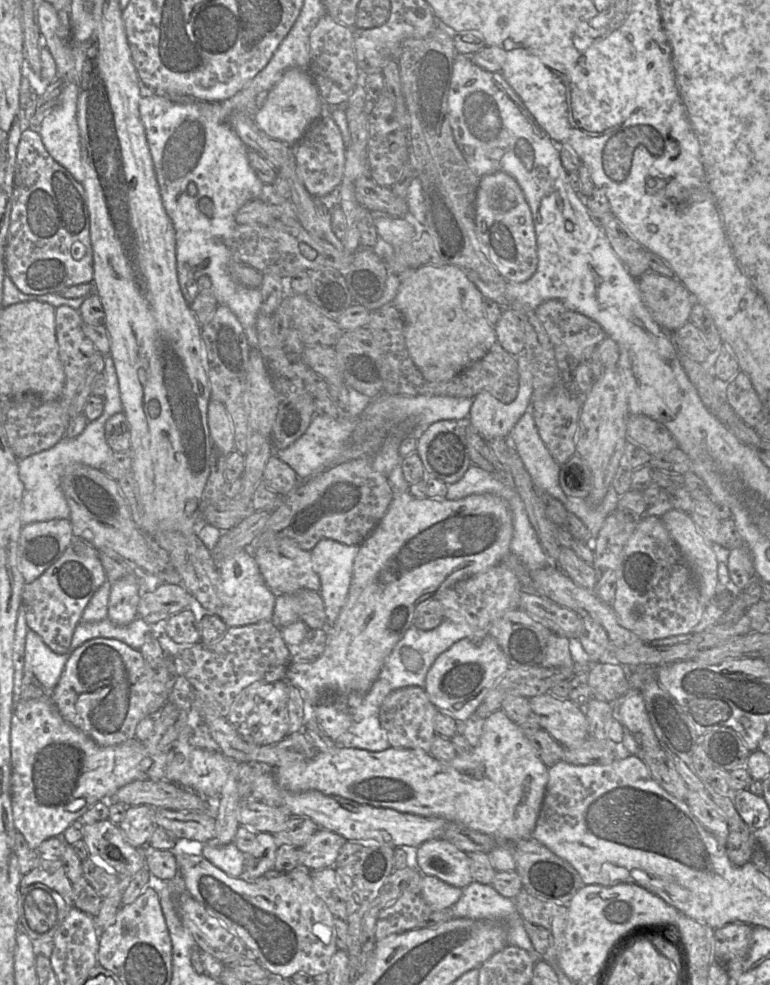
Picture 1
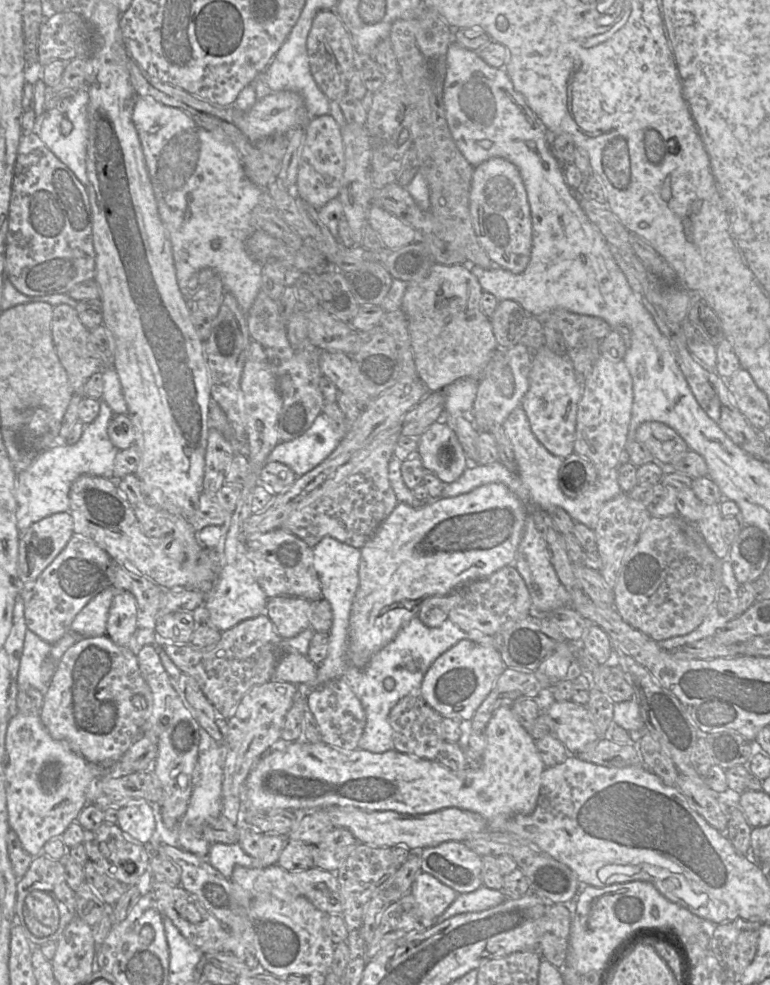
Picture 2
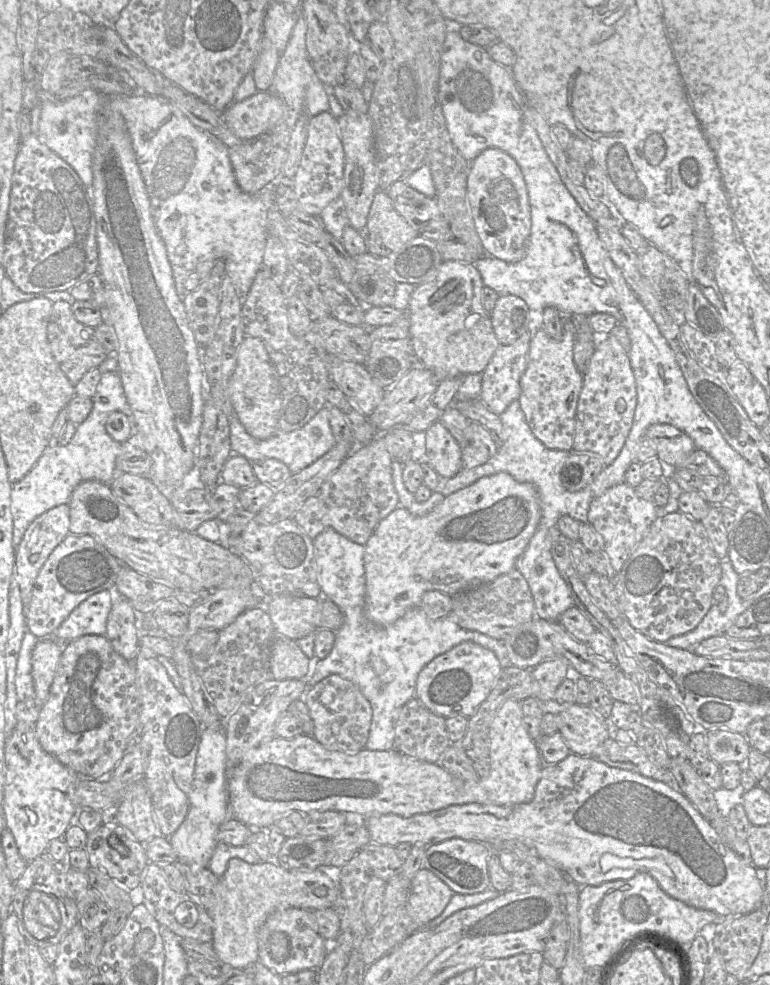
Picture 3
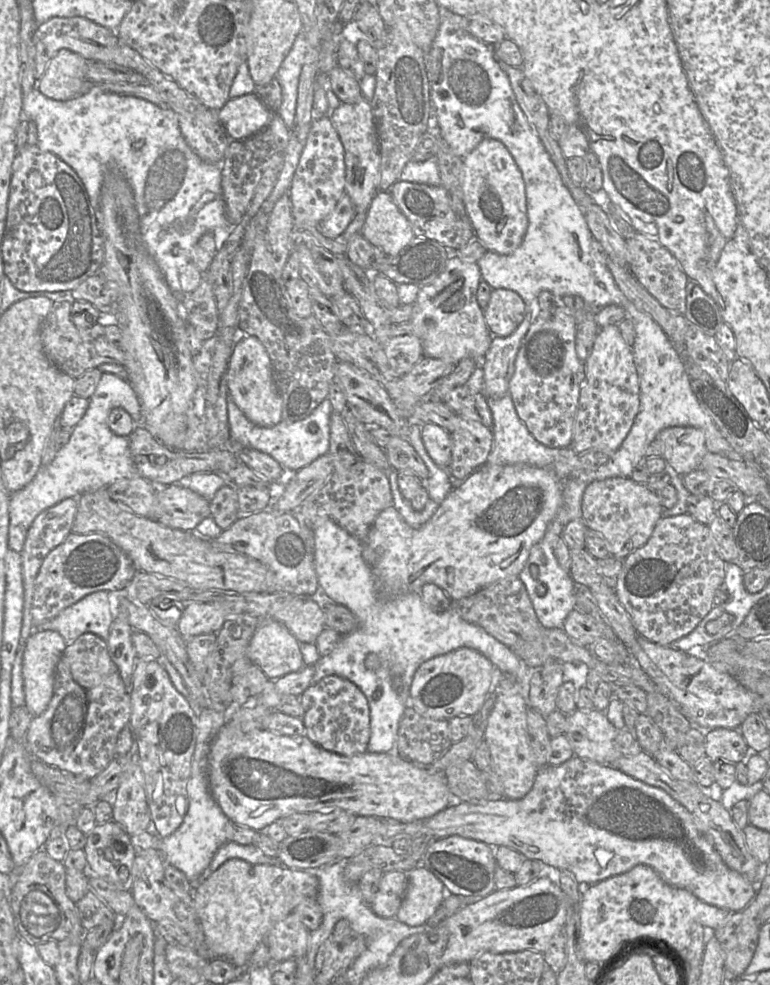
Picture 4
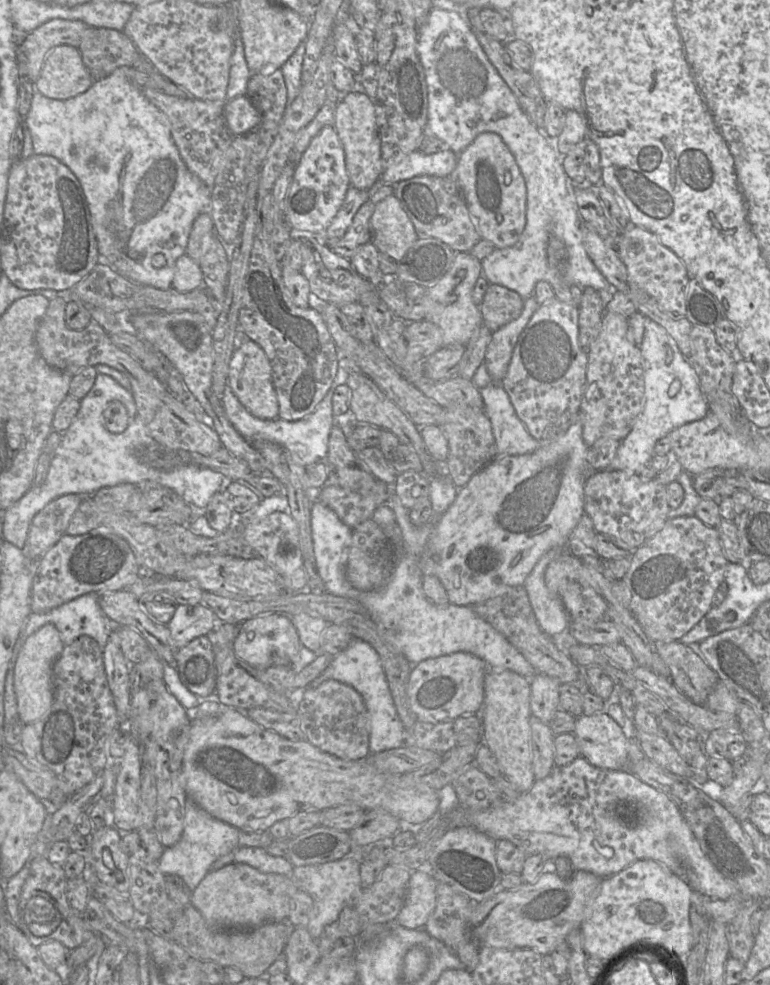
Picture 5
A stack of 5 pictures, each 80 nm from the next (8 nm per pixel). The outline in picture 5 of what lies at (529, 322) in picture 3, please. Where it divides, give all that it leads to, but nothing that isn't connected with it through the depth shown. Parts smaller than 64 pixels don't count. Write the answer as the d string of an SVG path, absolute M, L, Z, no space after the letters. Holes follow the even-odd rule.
M489 284L480 312L483 324L491 331L517 319L523 309L524 300L515 291L497 284Z

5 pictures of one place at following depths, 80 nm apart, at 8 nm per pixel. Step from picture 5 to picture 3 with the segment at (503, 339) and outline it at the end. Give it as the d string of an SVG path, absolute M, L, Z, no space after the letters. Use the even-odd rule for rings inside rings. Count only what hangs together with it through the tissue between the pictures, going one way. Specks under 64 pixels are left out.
M527 330L514 343L499 345L481 374L479 398L498 416L520 396L520 379L527 367L533 332Z

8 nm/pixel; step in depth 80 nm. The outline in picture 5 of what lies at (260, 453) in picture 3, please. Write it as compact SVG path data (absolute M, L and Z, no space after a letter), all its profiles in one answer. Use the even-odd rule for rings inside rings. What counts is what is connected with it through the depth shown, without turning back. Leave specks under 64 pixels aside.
M340 359L337 375L326 396L310 415L298 421L286 421L280 418L266 420L254 416L241 404L228 385L225 388L221 401L228 420L247 441L264 440L273 442L281 446L294 463L307 467L317 462L325 461L327 458L328 441L334 424L341 428L346 437L358 425L358 420L350 408L339 416L334 416L332 409L334 391L337 386L346 384L348 374L349 370L345 368Z

